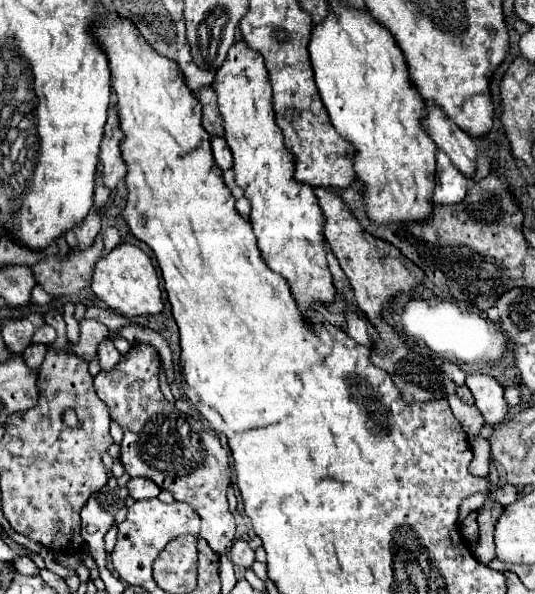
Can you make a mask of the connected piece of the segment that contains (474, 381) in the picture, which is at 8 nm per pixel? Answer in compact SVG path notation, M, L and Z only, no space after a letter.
M484 373L468 375L466 387L472 391L476 407L488 425L506 421L510 407L504 399L504 387L494 377L484 375Z

